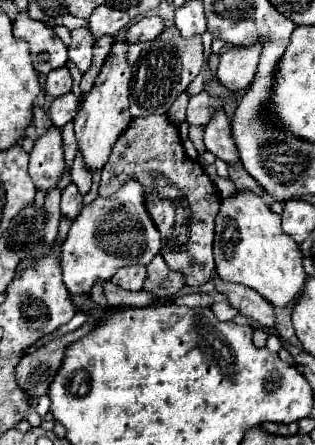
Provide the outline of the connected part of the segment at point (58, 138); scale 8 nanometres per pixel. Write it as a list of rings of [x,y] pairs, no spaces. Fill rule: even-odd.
[[[50,128],[40,140],[36,140],[30,152],[30,178],[38,190],[54,190],[64,174],[62,154],[62,130]]]

